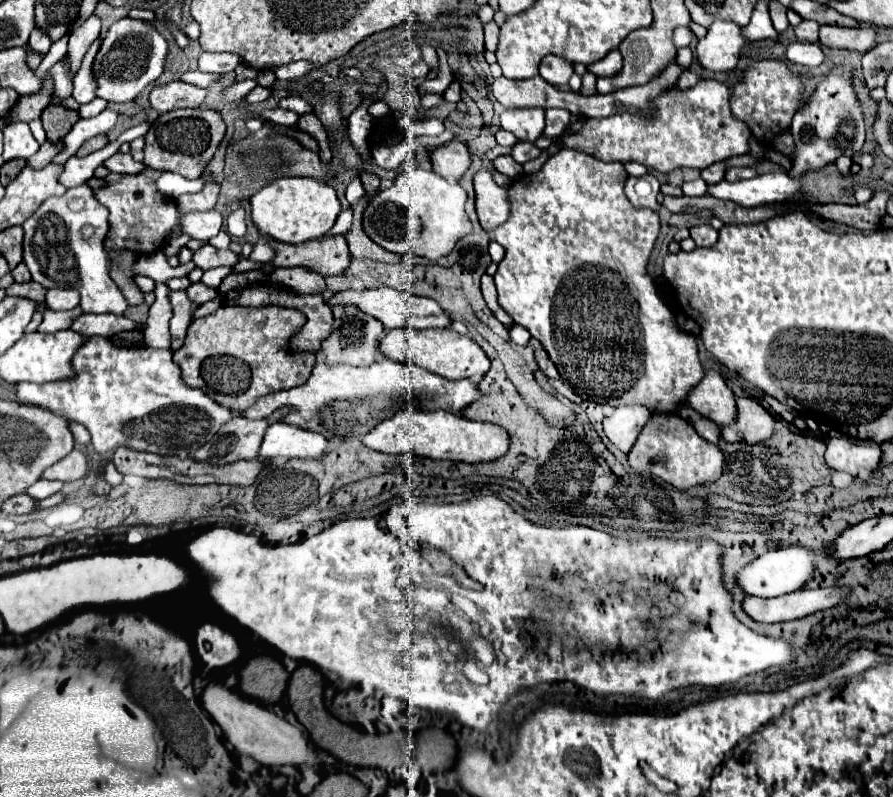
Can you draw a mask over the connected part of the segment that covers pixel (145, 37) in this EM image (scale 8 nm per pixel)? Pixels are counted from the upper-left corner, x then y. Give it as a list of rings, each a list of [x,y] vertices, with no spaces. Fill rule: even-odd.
[[[131,18],[117,20],[109,28],[93,60],[93,78],[97,82],[95,94],[107,102],[129,102],[137,98],[145,86],[149,86],[163,74],[167,50],[169,46],[165,38],[147,22]]]

